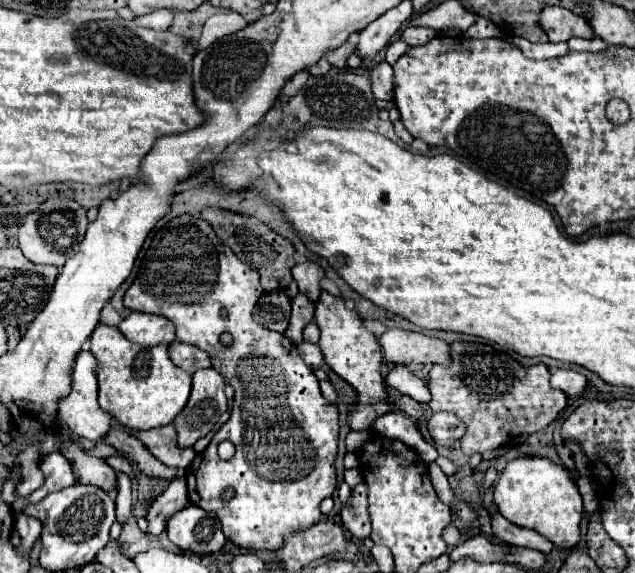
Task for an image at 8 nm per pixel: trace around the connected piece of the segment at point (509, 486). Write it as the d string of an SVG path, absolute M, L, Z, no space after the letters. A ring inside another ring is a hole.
M528 455L510 461L494 485L494 503L510 523L534 529L558 547L574 547L580 541L582 497L578 487L562 465L544 457Z

